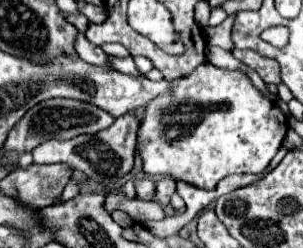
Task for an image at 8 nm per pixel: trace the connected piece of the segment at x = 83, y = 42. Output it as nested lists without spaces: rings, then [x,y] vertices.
[[[78,33],[78,37],[76,37],[76,53],[86,63],[92,63],[92,65],[108,65],[106,63],[106,57],[108,55],[98,45],[88,43],[88,39],[82,33]]]

